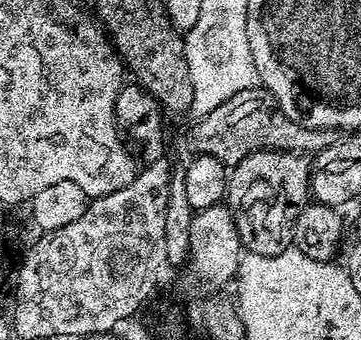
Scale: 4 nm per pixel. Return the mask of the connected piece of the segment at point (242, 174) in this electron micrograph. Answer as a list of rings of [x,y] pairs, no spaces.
[[[263,149],[260,153],[241,159],[227,178],[226,204],[235,216],[235,226],[240,246],[246,252],[257,255],[281,255],[292,244],[291,228],[297,215],[309,203],[311,187],[311,161],[302,153],[282,153],[276,149]]]

